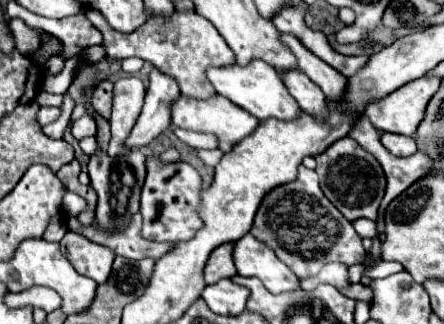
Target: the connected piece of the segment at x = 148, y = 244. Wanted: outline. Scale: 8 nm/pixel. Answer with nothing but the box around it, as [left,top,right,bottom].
[67,213,175,259]

